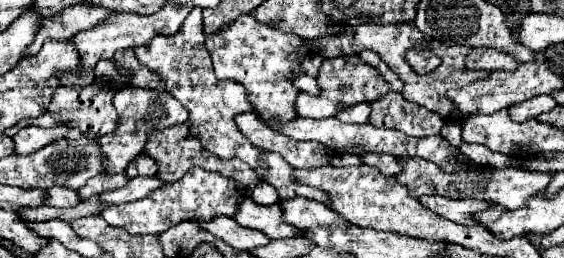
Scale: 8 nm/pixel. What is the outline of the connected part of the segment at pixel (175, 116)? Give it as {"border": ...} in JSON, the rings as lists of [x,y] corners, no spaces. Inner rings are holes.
{"border":[[[119,89],[115,93],[115,99],[119,99],[119,129],[117,133],[99,137],[97,143],[101,147],[101,161],[103,161],[103,171],[107,175],[115,175],[115,173],[123,173],[129,165],[129,161],[133,161],[141,151],[143,145],[147,141],[147,133],[157,127],[157,129],[165,129],[169,125],[177,125],[177,123],[185,123],[189,119],[189,111],[171,95],[171,93],[153,93],[149,89]]]}

